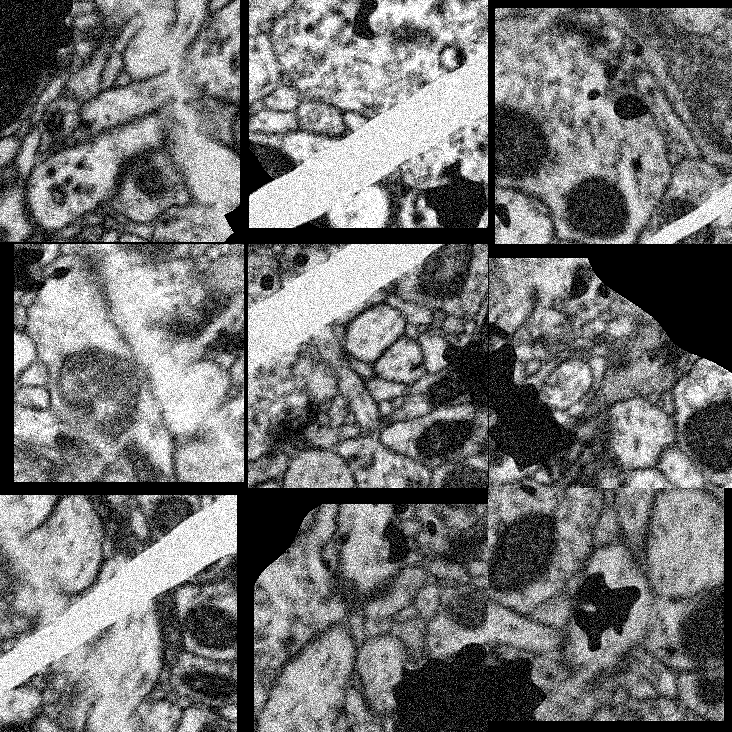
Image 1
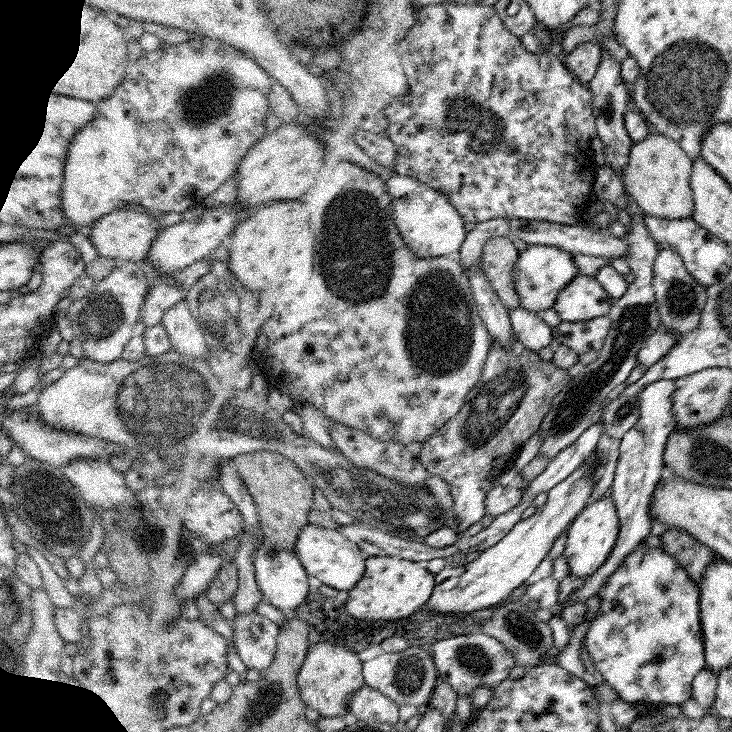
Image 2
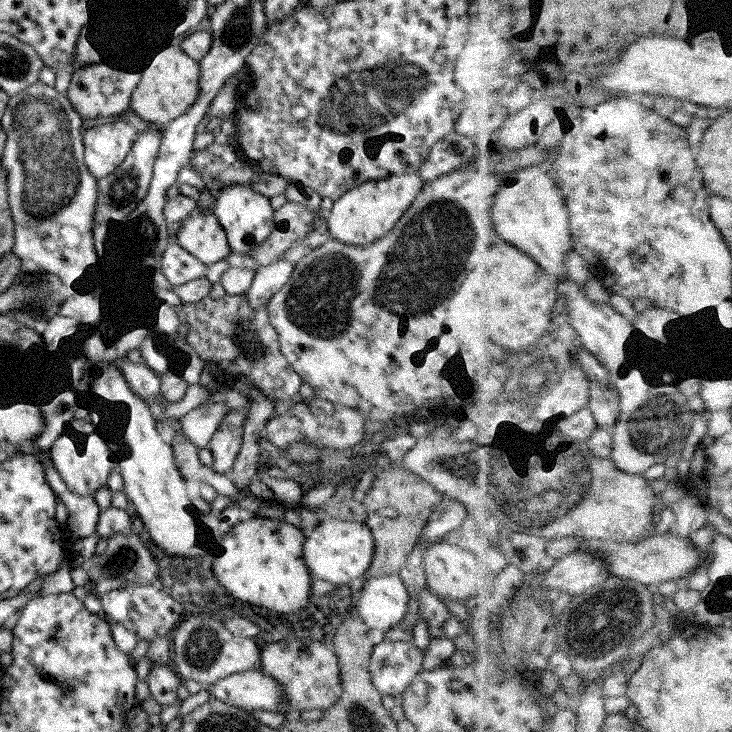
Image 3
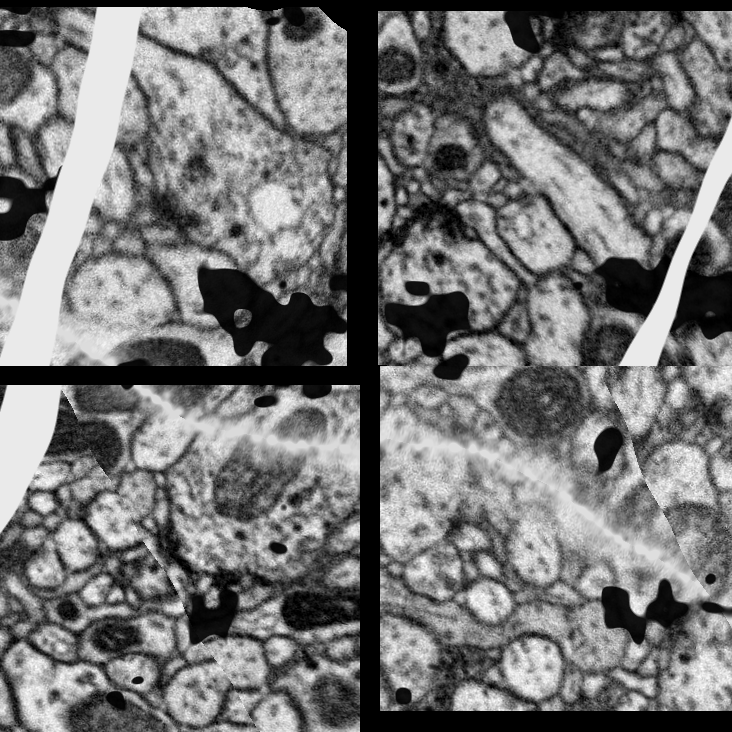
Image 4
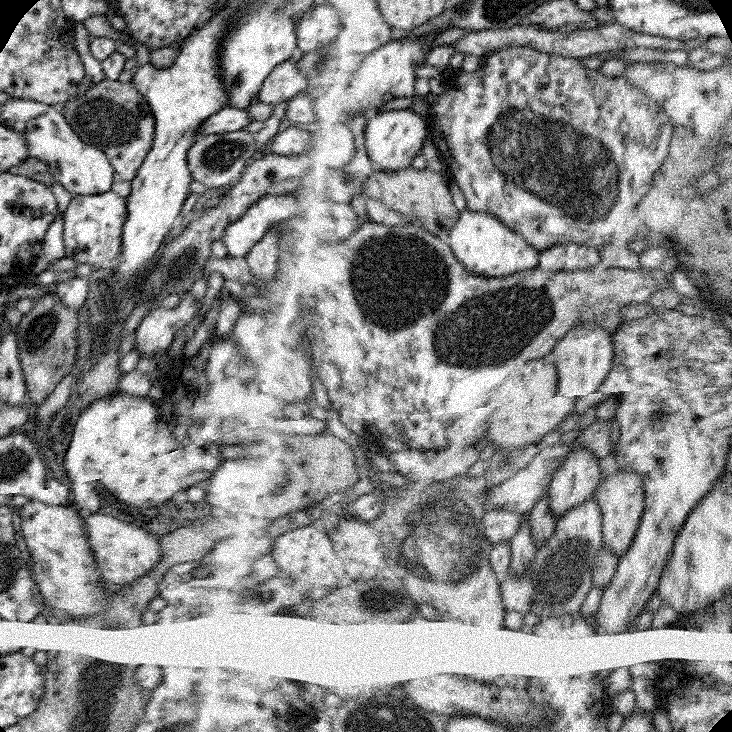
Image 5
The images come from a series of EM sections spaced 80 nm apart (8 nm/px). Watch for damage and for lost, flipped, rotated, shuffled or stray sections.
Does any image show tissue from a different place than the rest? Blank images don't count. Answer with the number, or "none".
none

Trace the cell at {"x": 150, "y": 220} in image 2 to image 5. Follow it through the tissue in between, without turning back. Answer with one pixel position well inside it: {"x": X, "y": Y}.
{"x": 623, "y": 499}

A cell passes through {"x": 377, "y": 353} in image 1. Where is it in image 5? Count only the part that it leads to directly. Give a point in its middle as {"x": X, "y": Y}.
{"x": 392, "y": 139}

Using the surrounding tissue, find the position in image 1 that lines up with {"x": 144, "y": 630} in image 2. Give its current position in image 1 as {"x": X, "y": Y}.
{"x": 515, "y": 282}

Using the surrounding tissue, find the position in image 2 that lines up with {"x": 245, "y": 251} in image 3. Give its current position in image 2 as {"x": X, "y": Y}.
{"x": 529, "y": 298}

